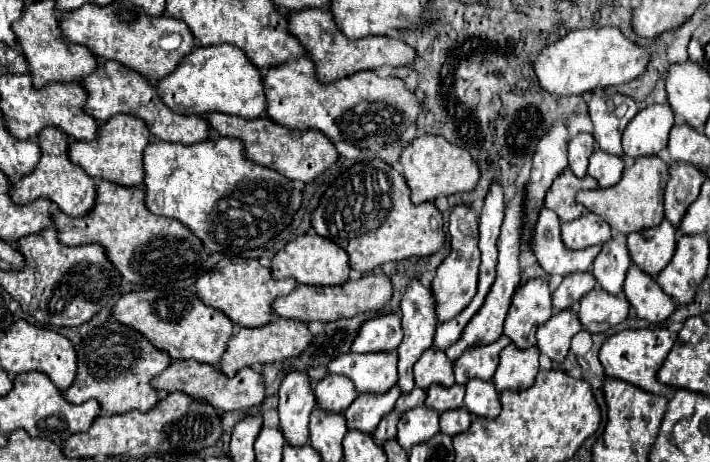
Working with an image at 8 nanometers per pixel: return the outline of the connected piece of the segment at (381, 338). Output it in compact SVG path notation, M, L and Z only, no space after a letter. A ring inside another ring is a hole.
M388 314L374 320L364 322L364 330L356 336L352 344L352 352L368 354L368 352L392 352L402 342L400 314Z

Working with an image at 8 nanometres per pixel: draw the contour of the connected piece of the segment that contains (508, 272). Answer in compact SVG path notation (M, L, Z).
M516 196L510 204L506 204L506 218L504 218L504 226L502 226L502 234L498 238L498 266L496 266L496 282L492 284L492 290L488 292L488 298L484 302L484 306L474 314L472 322L468 322L468 326L464 328L464 334L460 336L460 342L456 342L456 346L450 346L446 350L446 356L456 362L456 358L460 358L460 354L464 354L470 348L478 348L478 346L486 346L496 342L502 336L502 326L504 326L504 318L508 314L510 308L510 300L518 288L520 282L520 266L518 266L518 254L520 254L520 196Z

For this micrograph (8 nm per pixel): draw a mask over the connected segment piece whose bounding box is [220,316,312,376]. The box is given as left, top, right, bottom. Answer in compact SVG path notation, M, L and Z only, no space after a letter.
M274 316L268 326L240 328L232 336L232 342L228 342L228 350L226 350L224 358L220 360L220 370L226 376L234 376L236 370L246 368L246 366L260 368L262 364L296 358L310 346L310 342L312 342L312 332L308 330L308 326L304 322L300 322L300 320L284 320L284 318Z

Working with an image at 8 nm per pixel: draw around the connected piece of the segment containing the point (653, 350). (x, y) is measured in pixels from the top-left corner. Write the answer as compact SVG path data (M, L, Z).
M644 328L644 330L622 330L614 336L610 336L604 346L600 348L600 362L606 368L606 376L618 378L624 382L630 382L634 386L640 386L642 390L648 390L652 394L664 394L672 396L678 392L672 386L666 386L658 380L658 370L664 364L664 358L672 350L672 344L676 342L676 332L670 332L668 328Z

